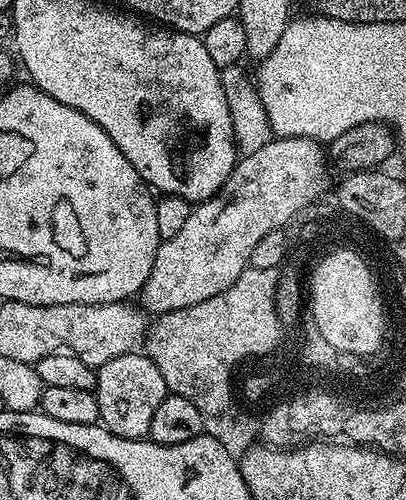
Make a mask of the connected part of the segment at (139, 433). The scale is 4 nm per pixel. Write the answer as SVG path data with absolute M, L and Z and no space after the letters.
M143 351L127 352L118 358L110 358L103 366L96 369L96 387L94 389L98 398L98 410L100 411L100 424L108 431L127 440L140 440L148 436L150 422L158 410L158 406L168 395L166 378L162 378L162 370L154 366L154 362Z

